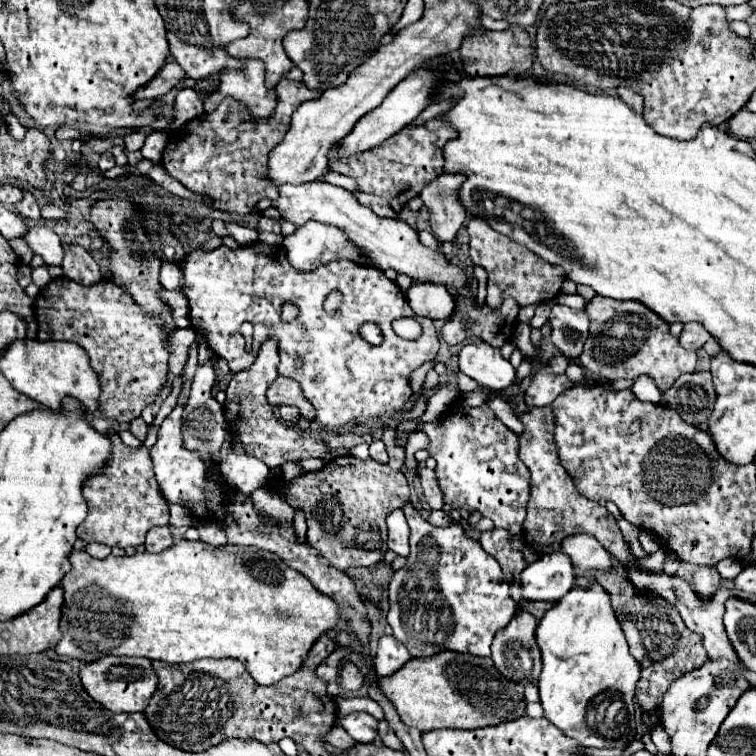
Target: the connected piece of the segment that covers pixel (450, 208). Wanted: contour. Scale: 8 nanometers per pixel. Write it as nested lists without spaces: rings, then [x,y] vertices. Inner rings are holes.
[[[441,174],[421,190],[421,200],[431,212],[431,230],[439,242],[451,242],[465,220],[465,206],[459,202],[463,174]]]

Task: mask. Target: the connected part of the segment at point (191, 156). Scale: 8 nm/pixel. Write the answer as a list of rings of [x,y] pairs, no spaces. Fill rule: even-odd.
[[[281,80],[275,90],[277,110],[269,120],[255,122],[247,116],[243,106],[225,98],[215,112],[197,116],[179,126],[167,138],[161,158],[163,168],[191,192],[211,196],[213,206],[223,212],[249,214],[259,200],[277,200],[279,188],[269,184],[267,178],[269,152],[285,138],[291,124],[291,114],[297,106],[307,100],[317,100],[321,92],[313,92],[305,88],[305,84],[293,80]]]

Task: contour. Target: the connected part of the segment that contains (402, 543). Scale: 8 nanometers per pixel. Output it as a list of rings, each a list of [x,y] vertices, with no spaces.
[[[401,510],[391,512],[387,516],[387,528],[389,528],[389,540],[387,546],[397,556],[409,556],[409,526],[405,520],[405,514]]]

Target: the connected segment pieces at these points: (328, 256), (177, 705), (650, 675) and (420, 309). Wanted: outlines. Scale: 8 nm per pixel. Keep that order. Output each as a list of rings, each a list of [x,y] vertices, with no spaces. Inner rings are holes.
[[[315,220],[297,228],[291,236],[285,236],[283,248],[291,266],[303,272],[315,270],[337,258],[365,262],[365,256],[345,240],[345,234],[339,228],[325,226]]]
[[[329,636],[319,638],[301,672],[273,686],[259,686],[249,672],[245,672],[243,664],[235,660],[201,660],[177,666],[163,664],[161,668],[159,662],[153,662],[159,684],[143,714],[163,742],[189,752],[203,752],[229,738],[271,744],[285,736],[307,752],[327,752],[323,734],[335,724],[337,706],[333,698],[325,694],[327,684],[315,674],[315,668],[331,652],[333,642]]]
[[[599,574],[599,576],[579,576],[575,580],[575,586],[589,588],[593,582],[599,582],[611,596],[611,606],[615,616],[619,618],[619,624],[629,640],[629,636],[645,636],[641,642],[633,642],[631,652],[641,664],[641,678],[637,682],[637,700],[641,708],[653,712],[661,704],[661,696],[667,692],[667,688],[683,674],[701,668],[705,662],[711,658],[707,656],[703,648],[701,636],[689,632],[689,628],[683,624],[679,612],[673,606],[655,606],[655,602],[643,592],[633,588],[631,582],[623,582],[617,586],[617,578],[609,574]]]
[[[413,282],[405,298],[417,316],[427,316],[431,320],[447,320],[455,308],[453,296],[443,284]]]

